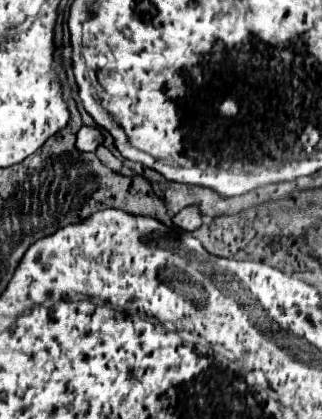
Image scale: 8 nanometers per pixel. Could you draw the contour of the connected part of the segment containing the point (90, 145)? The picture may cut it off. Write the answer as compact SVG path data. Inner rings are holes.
M82 126L76 136L76 148L82 152L94 152L102 142L104 136L96 126Z

